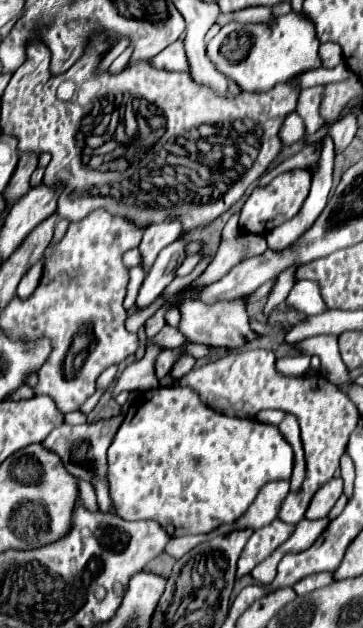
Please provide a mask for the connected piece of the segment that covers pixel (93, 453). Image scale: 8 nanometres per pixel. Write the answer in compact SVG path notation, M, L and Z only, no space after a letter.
M114 417L114 419L106 419L106 421L96 421L96 423L84 423L84 425L60 425L56 427L42 443L44 449L56 453L62 461L64 461L64 467L68 469L70 475L74 475L76 479L84 479L84 481L90 481L96 489L96 497L98 497L98 507L100 511L112 511L112 505L110 505L110 495L108 495L108 483L106 483L106 451L118 431L122 423L122 417Z

